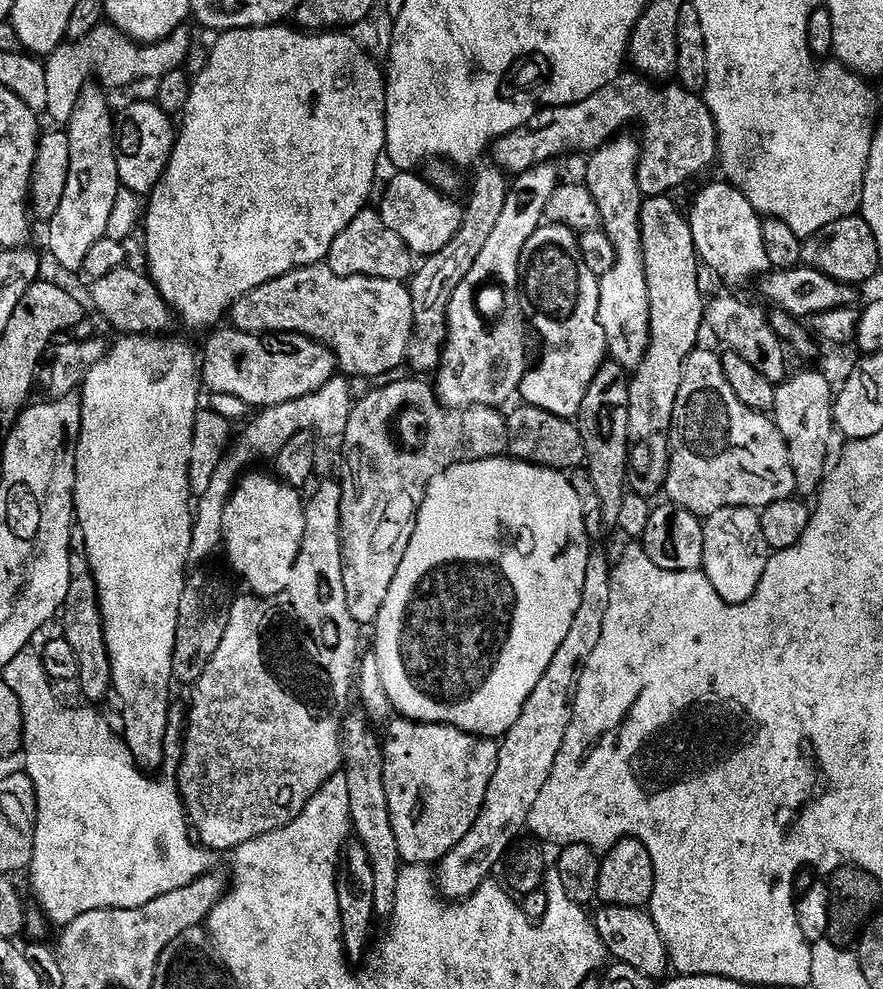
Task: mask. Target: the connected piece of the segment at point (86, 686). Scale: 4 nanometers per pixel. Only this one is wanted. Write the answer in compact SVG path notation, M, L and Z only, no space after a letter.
M74 550L70 558L70 589L66 596L60 620L64 622L63 639L66 639L74 652L78 654L78 687L87 699L87 703L98 706L113 691L112 660L108 656L105 644L104 617L100 610L100 596L97 582L87 556L80 550Z

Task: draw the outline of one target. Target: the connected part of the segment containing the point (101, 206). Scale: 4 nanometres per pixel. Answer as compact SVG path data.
M88 86L77 102L77 108L66 125L68 133L68 181L66 194L62 194L62 206L47 221L48 248L52 256L68 272L79 273L83 269L87 255L94 250L94 246L108 235L108 227L118 202L118 194L122 187L120 182L120 167L118 166L118 124L112 121L112 108L108 105L109 93L103 87Z

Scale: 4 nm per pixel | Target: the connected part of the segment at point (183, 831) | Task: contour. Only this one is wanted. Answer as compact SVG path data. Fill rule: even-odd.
M32 646L23 648L3 668L2 679L6 682L6 686L10 686L10 690L14 690L22 710L22 718L24 719L24 742L22 745L24 764L22 764L22 768L34 782L36 790L36 837L34 838L34 854L32 855L30 875L32 875L32 888L36 891L36 898L41 906L44 907L42 909L43 915L53 925L63 926L74 922L74 918L78 918L90 910L144 908L146 902L154 902L154 898L162 898L162 894L170 894L170 890L182 890L182 886L190 886L190 882L194 882L199 876L209 875L213 871L212 859L214 859L214 856L211 851L205 850L194 843L194 836L190 831L190 821L184 811L184 801L180 799L177 777L175 775L161 775L159 778L153 778L151 775L145 774L136 765L136 758L128 748L125 737L119 731L116 733L96 713L98 711L95 707L63 708L60 705L59 698L56 697L55 690L57 691L57 689L54 687L53 681L45 677L46 666L44 665L44 657L37 649L36 652L34 649L35 647Z

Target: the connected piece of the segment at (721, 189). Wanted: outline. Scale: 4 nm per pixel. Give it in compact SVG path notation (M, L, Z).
M719 183L706 185L697 194L692 209L686 212L699 263L705 269L713 268L722 279L732 284L740 284L743 280L755 281L772 268L763 238L764 220L754 206L750 206L746 194L732 184Z

